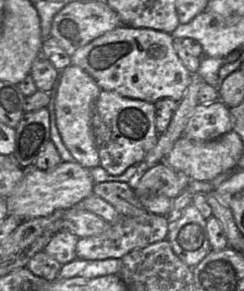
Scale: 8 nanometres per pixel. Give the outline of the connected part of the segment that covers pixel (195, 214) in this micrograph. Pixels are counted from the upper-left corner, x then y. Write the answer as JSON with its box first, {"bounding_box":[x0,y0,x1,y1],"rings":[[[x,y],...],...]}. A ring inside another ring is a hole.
{"bounding_box":[167,203,211,268],"rings":[[[193,203],[176,222],[169,225],[167,240],[175,254],[189,268],[197,266],[211,251],[207,220]]]}

